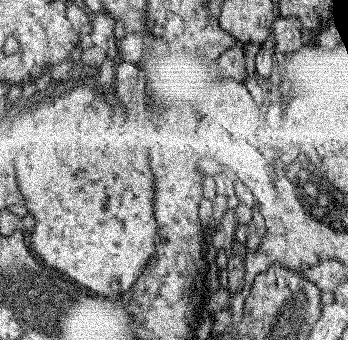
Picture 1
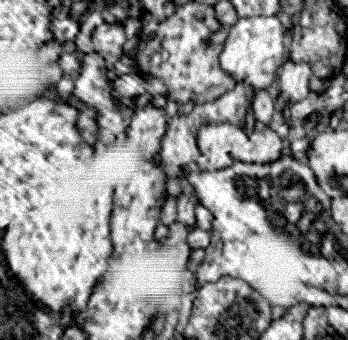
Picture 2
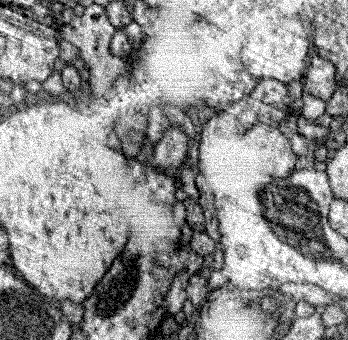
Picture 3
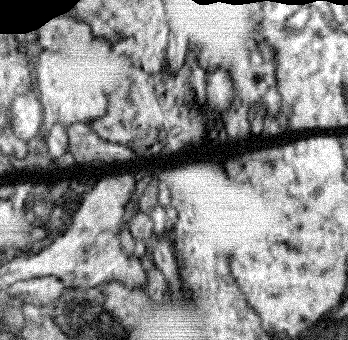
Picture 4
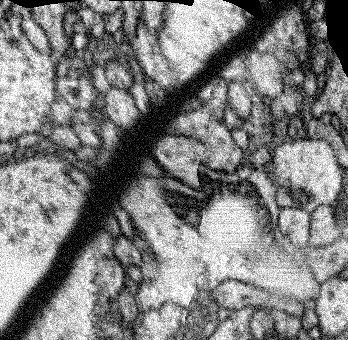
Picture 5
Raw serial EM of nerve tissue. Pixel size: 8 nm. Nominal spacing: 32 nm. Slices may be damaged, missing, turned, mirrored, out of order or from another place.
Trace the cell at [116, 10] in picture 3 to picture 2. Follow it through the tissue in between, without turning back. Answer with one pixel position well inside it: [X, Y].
[116, 14]

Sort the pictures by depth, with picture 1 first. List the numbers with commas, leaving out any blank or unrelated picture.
1, 2, 5, 4, 3

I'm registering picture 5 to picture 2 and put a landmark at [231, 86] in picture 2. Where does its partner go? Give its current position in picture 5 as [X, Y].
[197, 107]

